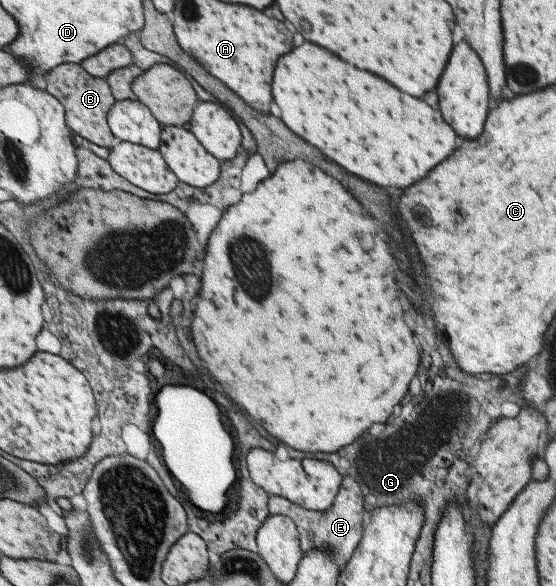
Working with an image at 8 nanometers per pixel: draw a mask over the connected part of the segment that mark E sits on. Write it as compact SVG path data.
M344 476L335 503L326 510L311 511L277 495L269 495L266 506L270 515L291 517L291 521L296 525L299 534L299 545L303 554L312 548L321 549L324 547L325 551L330 551L338 564L343 566L347 563L350 555L354 554L355 548L363 538L363 521L366 507L363 504L362 487L349 476Z

